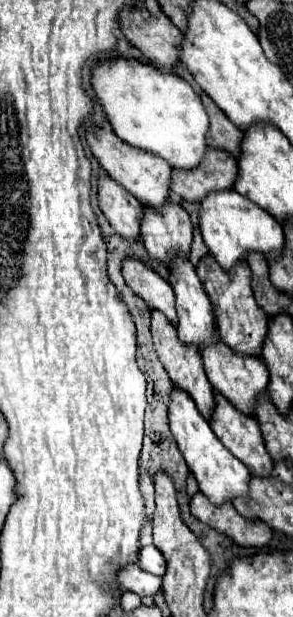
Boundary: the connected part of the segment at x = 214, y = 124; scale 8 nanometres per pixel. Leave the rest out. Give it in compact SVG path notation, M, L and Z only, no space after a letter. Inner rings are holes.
M205 93L201 95L201 99L203 99L205 111L211 119L211 125L207 131L207 145L213 149L223 149L223 151L231 153L235 159L239 159L243 133L237 127L233 127L233 123L229 123L225 113Z

